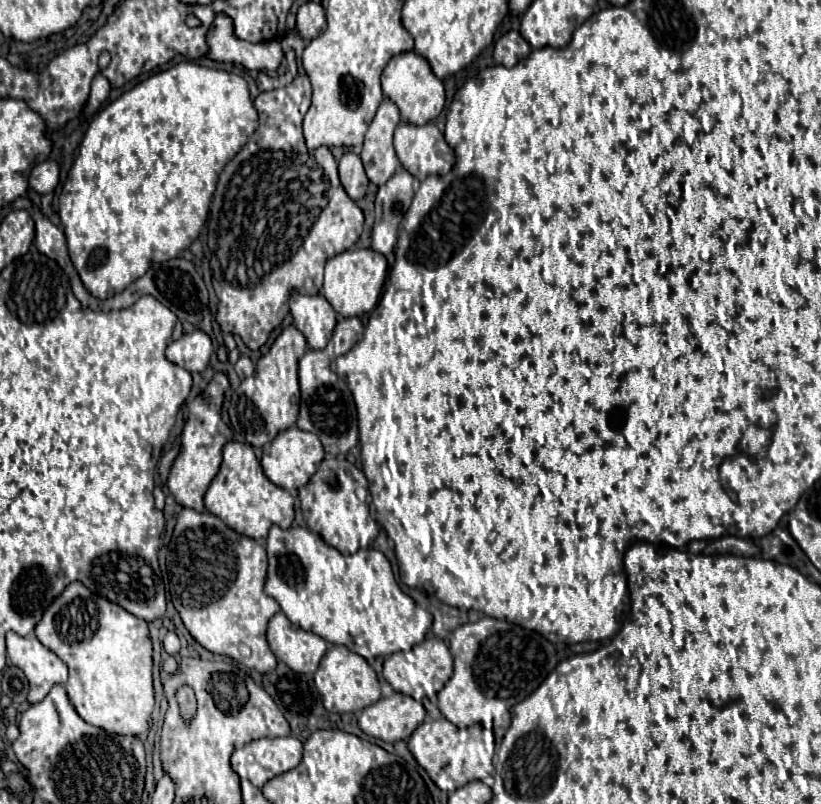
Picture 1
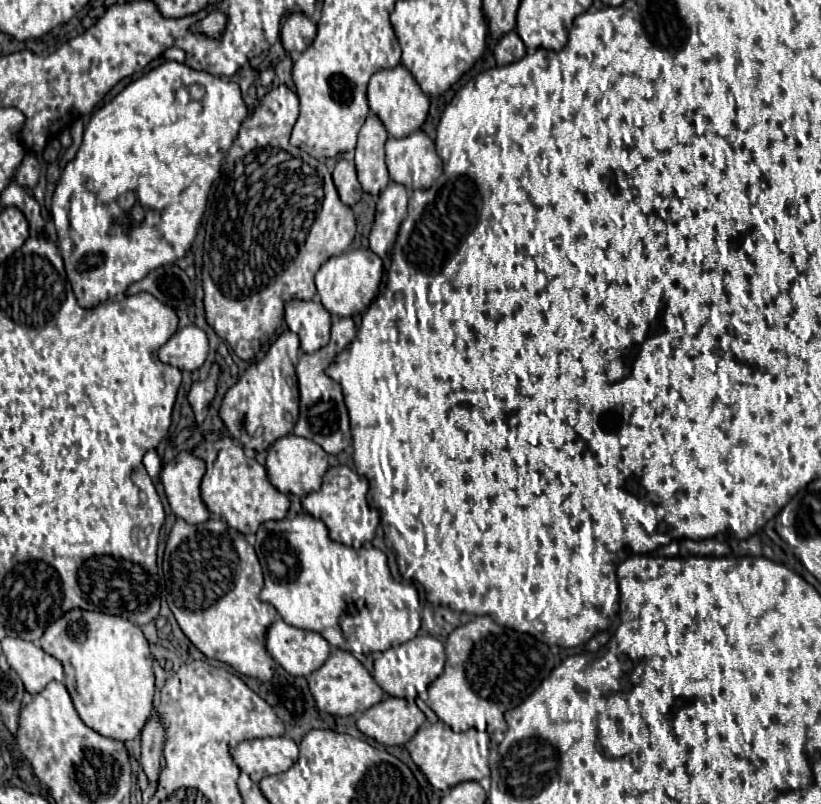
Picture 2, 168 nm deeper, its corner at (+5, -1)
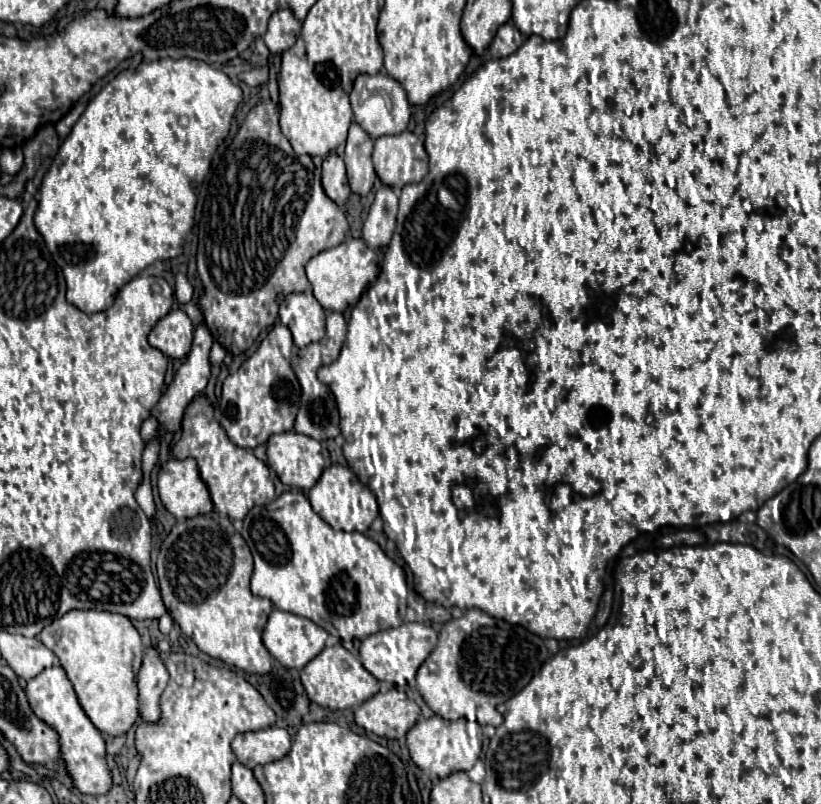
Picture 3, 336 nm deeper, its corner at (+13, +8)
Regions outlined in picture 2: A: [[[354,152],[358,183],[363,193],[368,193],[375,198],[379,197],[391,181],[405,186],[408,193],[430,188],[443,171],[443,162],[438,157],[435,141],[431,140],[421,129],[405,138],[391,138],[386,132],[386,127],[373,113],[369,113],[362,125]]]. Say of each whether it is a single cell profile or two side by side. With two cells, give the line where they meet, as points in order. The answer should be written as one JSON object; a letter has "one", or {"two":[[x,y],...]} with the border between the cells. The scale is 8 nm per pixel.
{"A":{"two":[[389,137],[384,142],[384,161],[390,181]]}}

